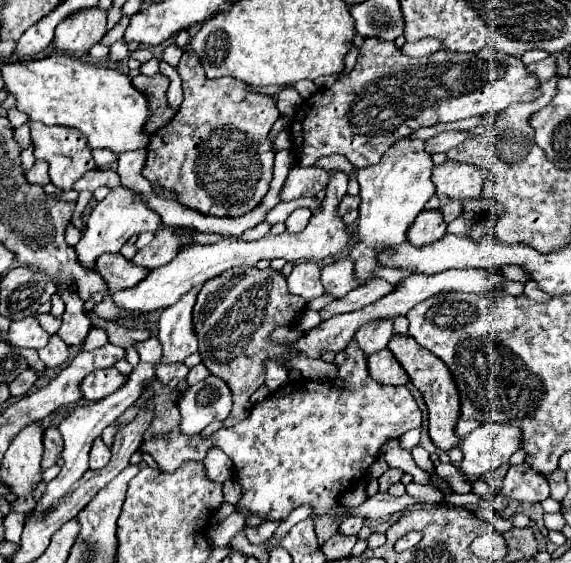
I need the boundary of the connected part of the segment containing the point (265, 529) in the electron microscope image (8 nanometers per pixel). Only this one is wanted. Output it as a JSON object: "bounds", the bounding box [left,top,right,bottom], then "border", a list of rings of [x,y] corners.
{"bounds":[244,521,281,544],"border":[[[265,521],[257,528],[246,526],[244,532],[251,544],[263,544],[274,535],[280,524],[281,521]]]}

